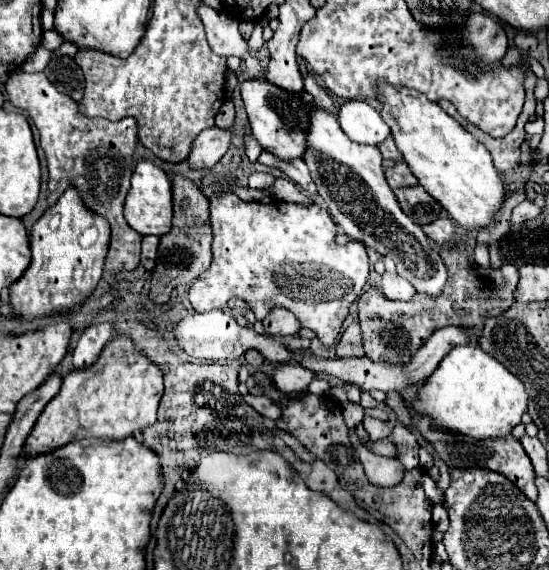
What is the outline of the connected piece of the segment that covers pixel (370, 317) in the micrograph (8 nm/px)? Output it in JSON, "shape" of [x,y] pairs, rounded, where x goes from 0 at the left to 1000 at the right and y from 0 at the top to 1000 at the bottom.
{"shape":[[[809,437],[805,454],[816,472],[816,496],[801,521],[754,518],[747,528],[710,528],[685,507],[670,507],[667,514],[659,514],[652,528],[652,553],[656,553],[663,616],[670,630],[678,630],[681,637],[699,633],[718,640],[747,637],[747,626],[772,605],[772,598],[780,595],[780,588],[787,588],[787,581],[823,567],[856,577],[856,598],[869,604],[882,563],[896,553],[922,546],[936,532],[933,514],[944,496],[944,468],[918,465],[911,472],[907,496],[903,493],[889,496],[885,489],[878,489],[867,461],[856,461],[849,447],[823,437]]]}

